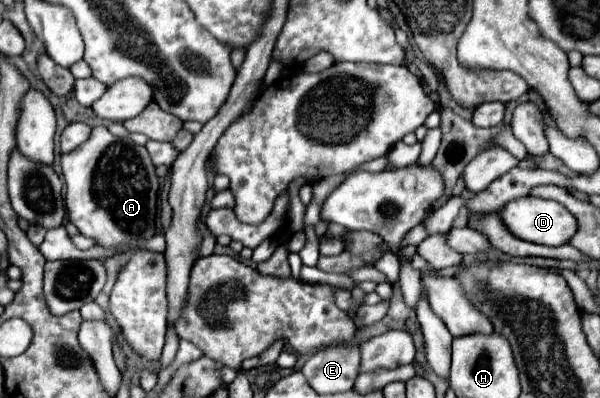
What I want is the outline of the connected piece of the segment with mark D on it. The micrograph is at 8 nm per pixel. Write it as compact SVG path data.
M522 197L522 199L514 199L508 205L504 205L500 209L500 215L504 219L504 223L508 225L508 229L524 239L524 241L532 241L532 243L540 243L540 245L564 245L568 243L574 233L578 231L578 221L576 217L560 203L556 201L548 201L548 199L540 199L540 197Z

